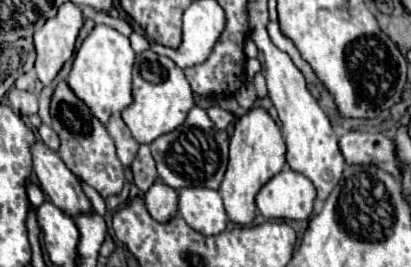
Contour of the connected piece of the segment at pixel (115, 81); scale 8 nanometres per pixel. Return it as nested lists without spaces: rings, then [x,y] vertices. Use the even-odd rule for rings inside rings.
[[[96,25],[76,51],[68,85],[74,91],[74,95],[78,95],[78,99],[82,99],[86,107],[90,107],[90,113],[104,125],[108,123],[110,115],[122,113],[122,109],[126,109],[134,101],[132,99],[134,57],[136,53],[132,51],[128,37],[106,25]]]

